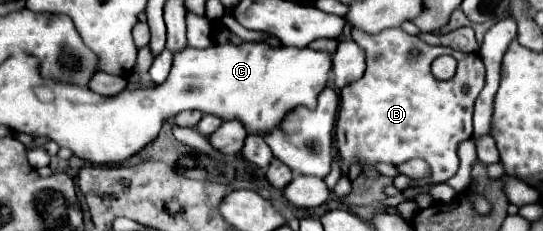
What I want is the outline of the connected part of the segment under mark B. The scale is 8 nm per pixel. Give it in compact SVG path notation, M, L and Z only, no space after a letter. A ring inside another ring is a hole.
M352 29L352 39L366 51L366 63L368 63L368 67L366 67L366 73L364 73L364 77L362 77L360 81L356 81L356 83L352 83L352 85L348 85L348 87L344 87L344 89L340 91L340 109L338 109L338 121L336 121L336 143L338 143L338 149L340 149L340 153L342 153L342 159L344 159L346 163L358 163L358 165L362 167L362 173L364 173L364 169L370 171L376 163L394 163L394 165L400 165L400 163L404 163L404 161L408 161L408 159L420 157L420 159L426 159L426 161L430 163L430 167L432 167L432 177L426 179L426 181L418 181L418 183L444 183L444 181L448 181L450 177L454 177L456 171L458 171L458 153L456 153L456 151L458 151L458 143L464 141L464 139L468 139L468 137L472 137L474 101L476 101L478 93L480 93L482 87L484 87L484 63L482 63L482 59L480 59L476 53L460 53L460 51L454 51L454 49L450 49L450 47L434 47L434 45L428 45L428 43L424 43L420 37L408 35L408 33L402 31L402 29L386 29L386 31L378 33L378 35L370 35L370 33L362 31L362 29ZM412 47L416 47L416 49L420 51L420 57L418 57L418 59L410 59L410 49L412 49ZM440 55L452 55L452 57L458 61L458 71L456 71L456 77L454 77L452 81L440 81L440 79L432 77L430 65L432 65L432 61L434 61L436 57L440 57Z

